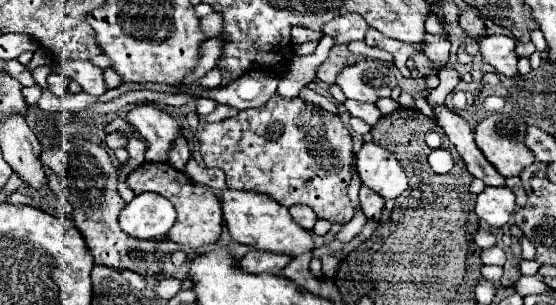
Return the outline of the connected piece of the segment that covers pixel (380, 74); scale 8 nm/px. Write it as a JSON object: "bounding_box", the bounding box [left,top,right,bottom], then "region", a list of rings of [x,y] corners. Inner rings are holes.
{"bounding_box":[336,61,396,103],"region":[[[358,61],[336,75],[336,85],[340,85],[348,99],[376,103],[380,97],[390,97],[392,87],[396,87],[396,77],[382,61]]]}

